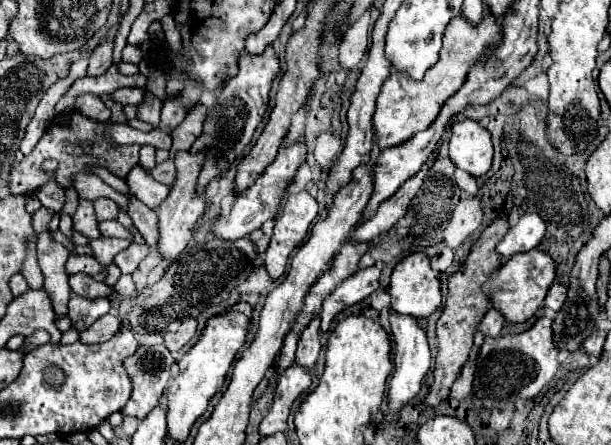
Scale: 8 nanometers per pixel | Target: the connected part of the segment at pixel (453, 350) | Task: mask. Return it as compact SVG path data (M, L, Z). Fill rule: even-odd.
M497 218L491 226L487 226L481 232L479 240L473 244L465 264L449 276L449 286L447 286L449 292L445 298L445 308L443 308L441 318L437 320L437 358L435 358L435 370L433 370L435 378L429 388L427 398L423 400L427 406L437 406L439 402L443 402L449 396L451 384L457 380L463 364L467 362L467 358L471 354L473 334L475 334L479 322L483 320L483 314L489 310L487 294L481 290L481 286L487 282L491 272L495 268L499 268L503 262L503 258L495 252L495 246L507 234L507 228L509 228L509 224L505 218Z

